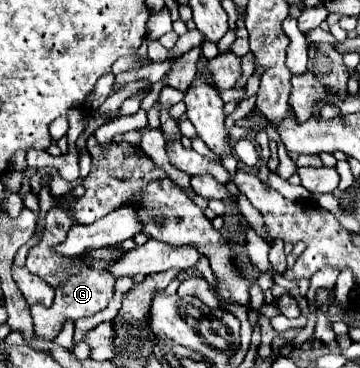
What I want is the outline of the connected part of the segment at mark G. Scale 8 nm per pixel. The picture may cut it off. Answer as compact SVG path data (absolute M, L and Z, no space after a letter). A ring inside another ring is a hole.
M50 208L46 212L46 230L42 240L30 248L28 258L26 258L26 268L40 276L42 280L46 280L54 290L56 290L56 298L52 308L44 308L44 306L32 306L30 314L34 320L34 336L32 338L56 338L64 326L66 320L80 320L80 318L88 318L94 316L96 312L104 310L108 306L108 302L114 296L114 286L116 286L116 276L108 272L108 266L112 262L116 262L116 258L124 256L122 248L100 248L100 250L92 250L88 254L82 254L80 258L60 258L60 254L56 254L52 250L52 246L58 246L58 242L62 242L68 234L68 230L74 226L74 218L70 218L70 212L66 208ZM78 266L80 272L72 274L72 268Z

